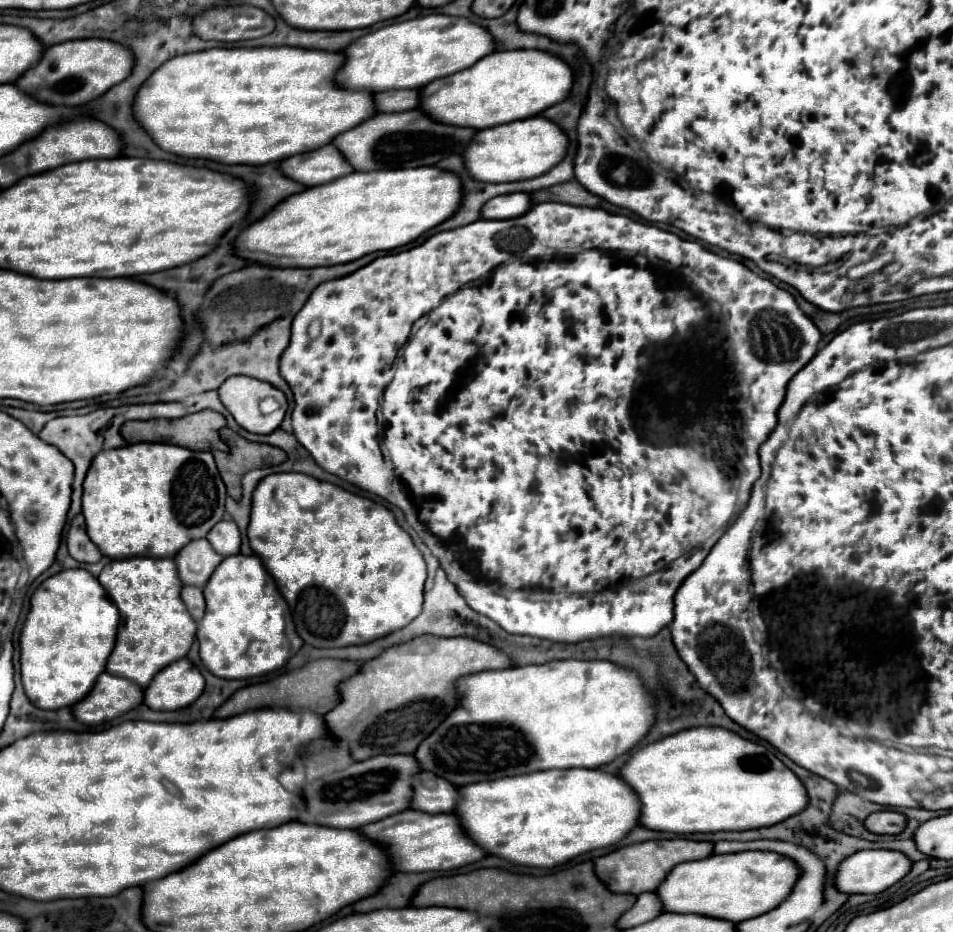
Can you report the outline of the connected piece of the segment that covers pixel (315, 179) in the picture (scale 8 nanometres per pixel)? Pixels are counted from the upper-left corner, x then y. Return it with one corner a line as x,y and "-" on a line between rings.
332,143
316,151
294,155
280,163
280,169
294,181
314,187
324,185
344,175
350,175
354,169
346,163
346,157

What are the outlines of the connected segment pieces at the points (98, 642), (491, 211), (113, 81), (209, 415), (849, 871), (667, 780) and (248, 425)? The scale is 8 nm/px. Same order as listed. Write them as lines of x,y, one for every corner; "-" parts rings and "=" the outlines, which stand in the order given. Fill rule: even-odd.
66,569
40,583
20,633
20,671
28,699
40,709
60,709
84,699
106,667
118,623
118,607
86,569
=
510,193
490,199
482,207
484,219
512,219
524,215
532,207
532,197
528,193
=
78,39
52,45
42,61
28,69
16,85
34,95
36,99
52,105
82,105
104,95
110,87
122,83
126,75
134,69
134,55
126,51
120,43
110,43
108,39
=
198,411
180,419
150,419
150,421
128,421
126,427
122,427
122,435
130,439
130,443
172,443
180,445
192,451
212,451
222,449
228,451
228,445
220,439
218,431
226,425
226,419
220,413
214,411
=
858,851
840,863
836,887
844,893
880,893
898,883
910,869
910,857
900,851
=
692,727
650,743
634,753
620,773
642,799
640,823
648,829
678,835
770,827
790,815
798,815
798,811
806,807
808,799
802,781
774,753
770,753
764,745
744,739
724,727
=
246,375
228,377
220,385
218,395
224,407
232,413
232,417
236,409
236,423
250,433
272,433
280,425
288,407
287,399
282,391
278,391
266,381
258,381
-
264,397
274,397
280,403
280,409
270,415
264,415
260,411
260,401

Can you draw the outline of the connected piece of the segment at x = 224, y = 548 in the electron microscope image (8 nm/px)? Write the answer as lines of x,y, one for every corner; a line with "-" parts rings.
234,521
216,523
206,535
206,539
214,547
214,551
218,551
222,557
228,557
240,551
240,529

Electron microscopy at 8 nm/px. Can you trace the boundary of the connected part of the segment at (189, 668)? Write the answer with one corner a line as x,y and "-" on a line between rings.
180,659
164,667
144,689
144,703
154,711
174,711
192,705
204,691
204,677
190,663
190,659

